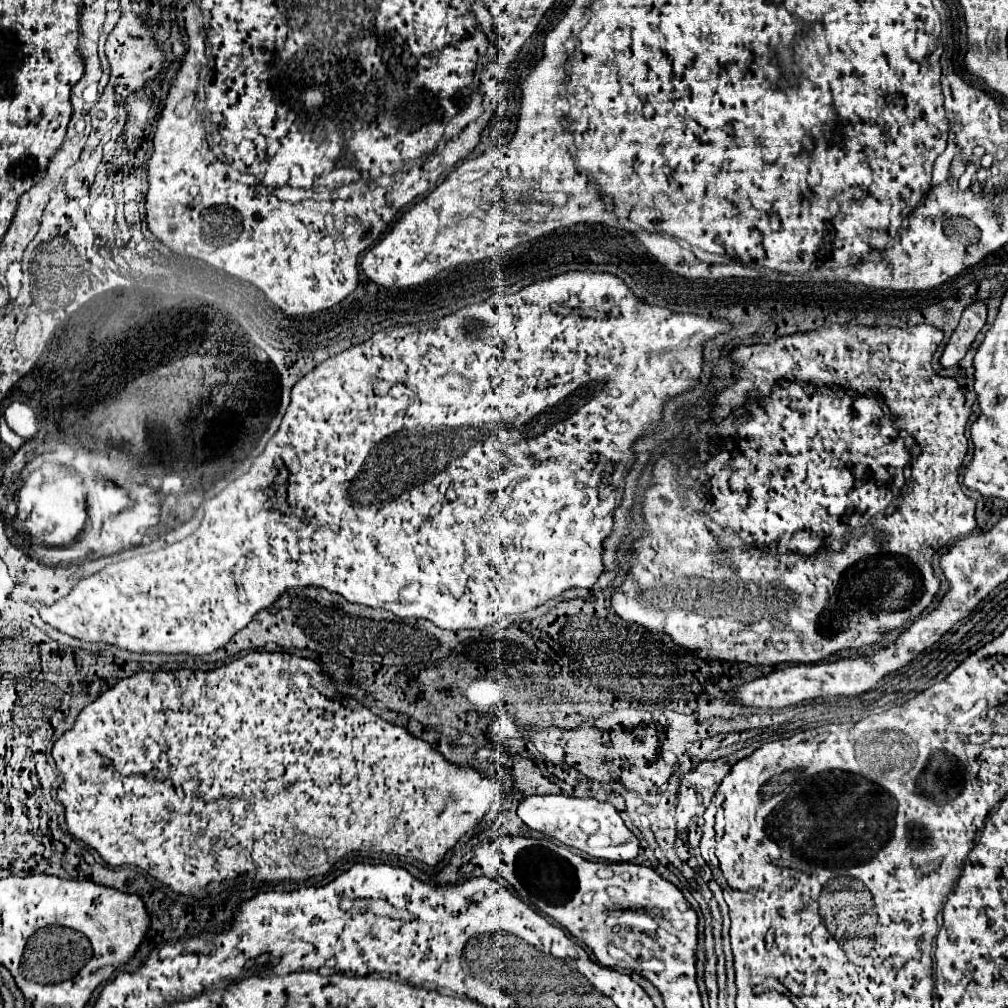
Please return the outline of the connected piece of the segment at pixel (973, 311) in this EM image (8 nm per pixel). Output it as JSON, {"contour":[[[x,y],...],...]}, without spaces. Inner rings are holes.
{"contour":[[[974,301],[972,305],[968,305],[962,313],[962,319],[956,327],[956,331],[952,333],[944,353],[942,353],[942,359],[940,363],[944,367],[952,367],[956,365],[964,355],[966,351],[970,349],[970,345],[974,343],[978,331],[986,325],[986,303],[984,301]]]}

